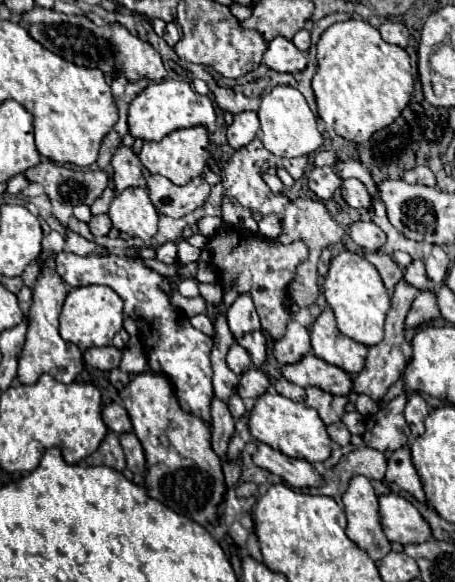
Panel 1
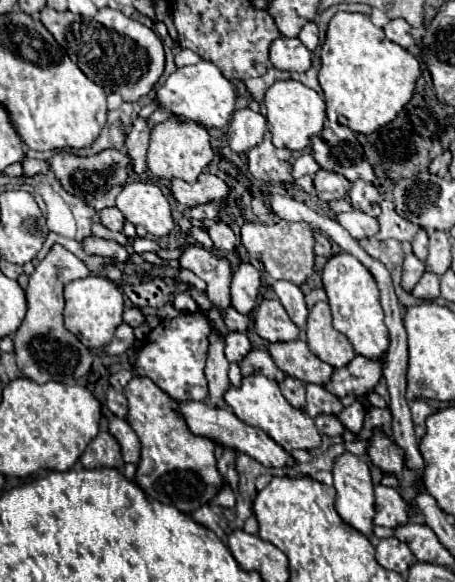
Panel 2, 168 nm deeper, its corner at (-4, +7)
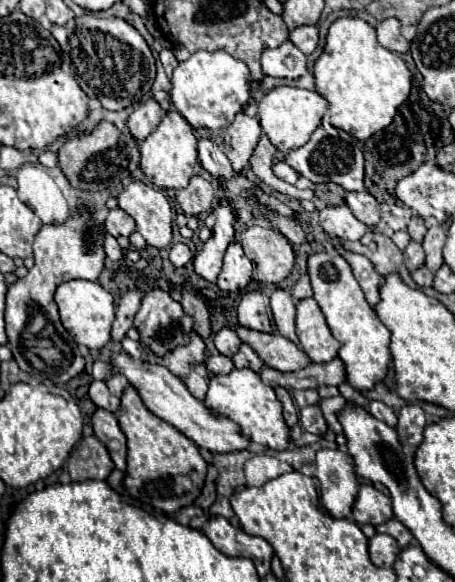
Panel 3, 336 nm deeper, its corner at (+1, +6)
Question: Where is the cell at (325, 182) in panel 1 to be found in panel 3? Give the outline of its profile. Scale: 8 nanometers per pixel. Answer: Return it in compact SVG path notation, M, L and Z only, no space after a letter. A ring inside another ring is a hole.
M333 182L329 184L317 184L315 196L325 202L327 206L343 206L345 204L345 190Z

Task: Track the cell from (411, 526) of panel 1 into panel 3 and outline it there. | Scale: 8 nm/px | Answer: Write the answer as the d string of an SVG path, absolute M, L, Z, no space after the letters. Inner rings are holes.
M361 484L353 502L353 520L357 524L377 526L381 522L387 522L389 518L393 518L391 500L373 486Z

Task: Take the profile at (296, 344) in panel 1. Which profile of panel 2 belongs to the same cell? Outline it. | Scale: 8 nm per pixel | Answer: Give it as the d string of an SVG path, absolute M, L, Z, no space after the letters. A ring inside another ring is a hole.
M278 299L260 301L260 305L252 315L252 321L254 321L256 333L270 343L300 339L300 329L288 317L286 309Z

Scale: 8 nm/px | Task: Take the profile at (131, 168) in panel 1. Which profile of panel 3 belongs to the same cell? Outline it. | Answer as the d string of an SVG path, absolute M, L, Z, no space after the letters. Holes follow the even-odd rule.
M149 98L147 102L143 102L127 120L127 128L129 132L141 142L145 140L161 122L163 118L163 110L159 106L159 102L155 98Z

